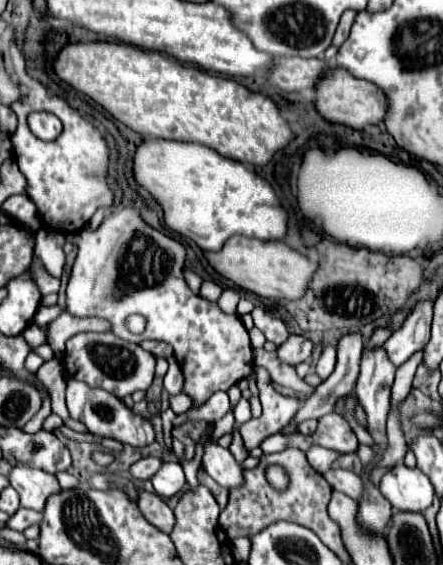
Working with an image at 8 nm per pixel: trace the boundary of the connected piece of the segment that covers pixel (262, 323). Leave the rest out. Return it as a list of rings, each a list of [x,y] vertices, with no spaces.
[[[254,308],[254,310],[252,310],[252,318],[254,318],[256,328],[264,332],[266,340],[274,342],[276,346],[280,346],[282,342],[286,342],[286,338],[288,338],[288,328],[286,328],[286,324],[284,324],[280,318],[270,316],[270,314],[264,312],[262,308]]]

